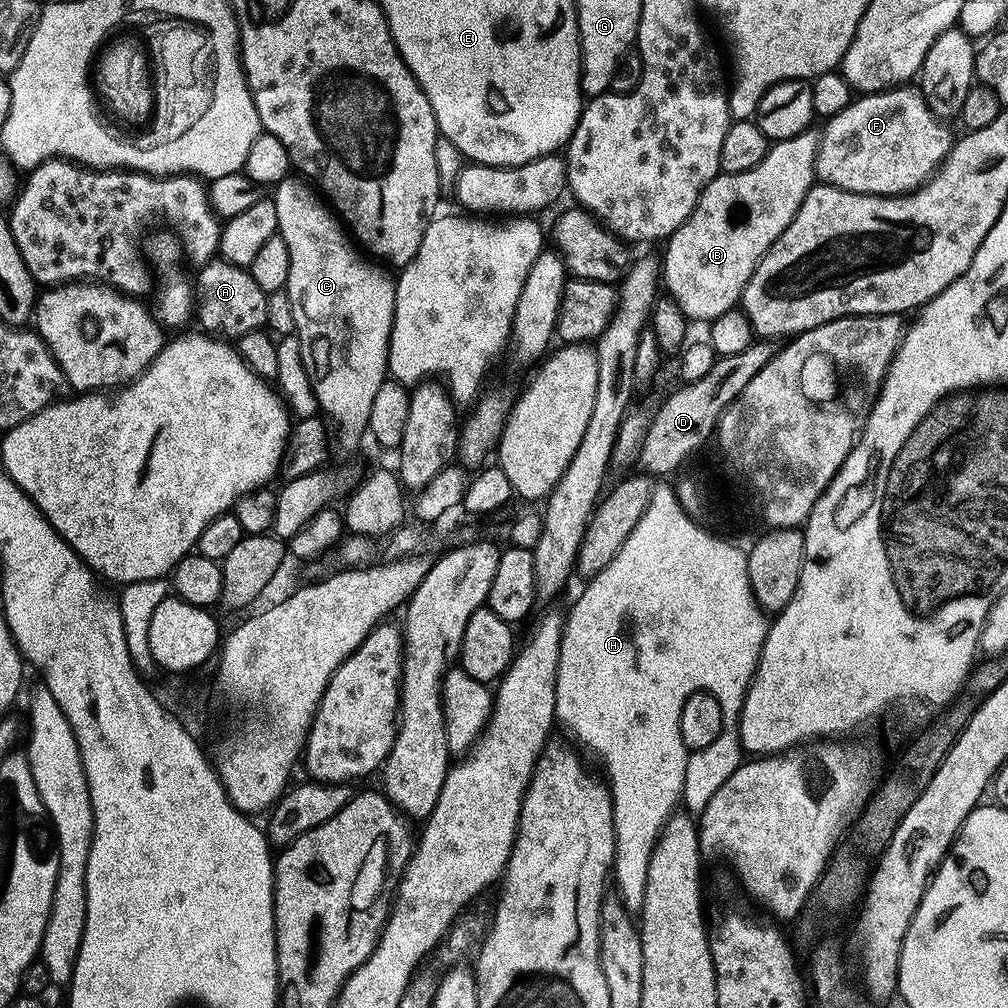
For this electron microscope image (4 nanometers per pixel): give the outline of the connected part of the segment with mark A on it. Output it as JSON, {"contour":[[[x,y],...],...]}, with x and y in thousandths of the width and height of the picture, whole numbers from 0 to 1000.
{"contour":[[[207,260],[197,267],[198,270],[194,274],[194,282],[192,278],[192,302],[196,307],[196,313],[198,310],[198,321],[197,324],[201,326],[203,330],[206,331],[217,331],[222,335],[230,335],[226,333],[231,333],[231,335],[237,335],[239,333],[245,332],[246,329],[257,329],[263,324],[266,320],[265,315],[265,302],[266,302],[266,293],[267,291],[262,290],[257,284],[256,280],[252,280],[249,269],[243,268],[241,265],[233,264],[225,260]]]}

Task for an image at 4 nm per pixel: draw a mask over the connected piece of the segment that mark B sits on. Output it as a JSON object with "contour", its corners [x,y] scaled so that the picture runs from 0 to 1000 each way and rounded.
{"contour":[[[803,129],[792,133],[783,139],[769,140],[763,146],[759,155],[748,164],[746,168],[734,172],[715,172],[705,179],[698,187],[693,199],[690,201],[689,207],[683,216],[683,220],[679,221],[677,225],[672,226],[669,233],[665,234],[660,241],[661,250],[659,258],[657,257],[657,282],[663,285],[662,293],[671,299],[671,303],[677,307],[679,313],[683,314],[684,318],[690,319],[690,317],[700,317],[700,319],[707,319],[712,316],[714,313],[720,312],[721,309],[729,307],[735,301],[738,286],[742,282],[744,275],[747,274],[748,268],[754,263],[754,257],[758,255],[762,245],[769,238],[774,235],[776,228],[780,228],[780,224],[788,216],[788,212],[794,207],[794,202],[800,196],[803,187],[808,182],[808,172],[810,170],[810,150],[813,144],[813,134],[809,130]]]}

